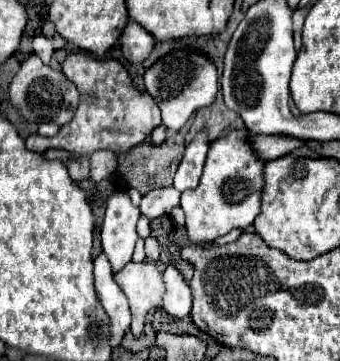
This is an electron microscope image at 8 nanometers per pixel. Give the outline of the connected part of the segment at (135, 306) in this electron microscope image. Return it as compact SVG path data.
M127 263L119 273L115 273L117 285L129 299L131 307L131 333L141 335L145 325L145 315L153 307L161 307L163 301L163 275L155 263Z

